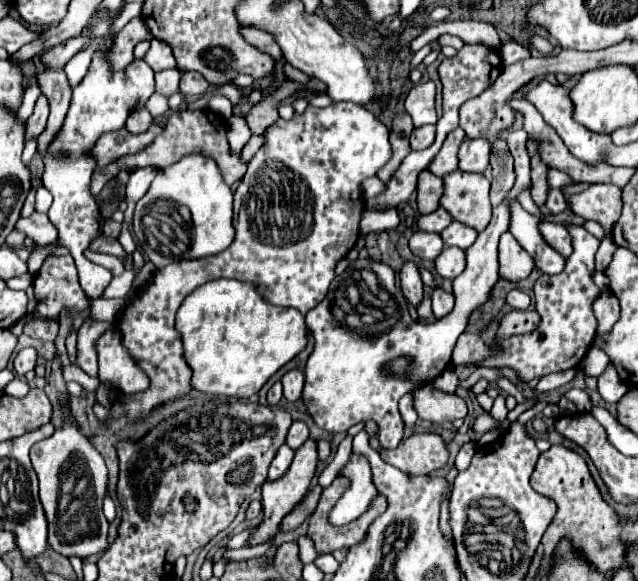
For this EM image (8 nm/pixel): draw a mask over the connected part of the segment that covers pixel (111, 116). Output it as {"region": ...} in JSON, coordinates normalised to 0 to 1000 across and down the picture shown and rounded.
{"region":[[[169,67],[150,88],[135,133],[116,153],[110,188],[107,188],[107,198],[100,205],[100,215],[91,225],[91,232],[85,236],[85,243],[78,246],[75,267],[69,274],[72,287],[69,287],[66,315],[85,339],[85,349],[82,349],[82,356],[75,363],[75,373],[78,373],[82,387],[91,394],[91,415],[85,422],[63,425],[66,432],[53,432],[63,442],[47,442],[44,446],[44,466],[53,473],[63,463],[63,456],[66,456],[72,439],[78,439],[91,425],[103,425],[113,435],[116,449],[119,449],[119,460],[122,460],[122,470],[125,470],[125,491],[129,491],[132,504],[141,515],[160,511],[163,497],[169,494],[169,487],[176,480],[169,463],[163,463],[157,456],[147,456],[144,449],[138,449],[132,442],[132,429],[141,422],[144,411],[150,411],[160,401],[157,398],[154,356],[150,356],[147,339],[138,329],[141,301],[144,301],[144,294],[150,287],[144,253],[154,243],[154,236],[160,236],[160,229],[191,222],[197,205],[201,205],[201,198],[210,188],[226,184],[229,170],[241,160],[241,126],[235,122],[235,115],[226,105],[223,108],[207,108],[191,126],[176,126],[169,119],[163,91],[172,84],[172,74],[176,74],[176,67]]]}

